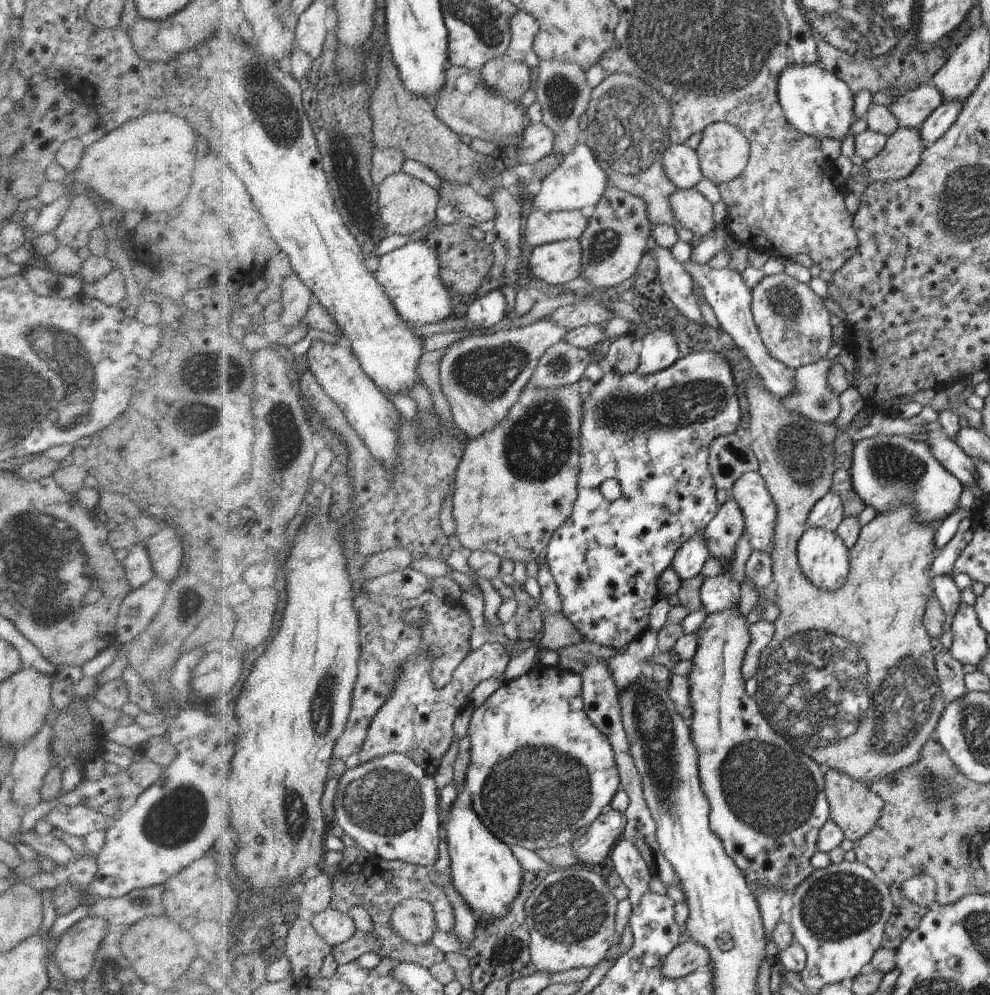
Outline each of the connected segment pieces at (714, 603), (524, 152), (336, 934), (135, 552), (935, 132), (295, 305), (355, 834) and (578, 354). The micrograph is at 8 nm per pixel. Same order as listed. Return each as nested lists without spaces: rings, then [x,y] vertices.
[[[727,572],[704,578],[700,586],[700,602],[708,614],[737,608],[742,595],[740,583],[732,580]]]
[[[536,123],[525,127],[516,149],[515,163],[534,164],[552,153],[554,134],[546,124]]]
[[[330,908],[312,920],[316,930],[333,946],[348,942],[356,933],[356,922],[346,911]]]
[[[144,541],[130,546],[127,550],[128,555],[121,563],[124,565],[126,578],[133,591],[154,577],[154,571]]]
[[[943,102],[933,112],[933,114],[918,129],[925,147],[934,144],[939,138],[942,138],[954,122],[960,116],[962,111],[962,102]]]
[[[298,274],[290,276],[282,288],[284,312],[280,316],[281,324],[288,329],[296,328],[306,318],[310,310],[310,302],[315,300],[316,296]]]
[[[402,752],[363,762],[339,780],[334,823],[373,856],[401,860],[433,869],[440,860],[441,789],[426,767]]]
[[[560,341],[540,356],[530,384],[540,390],[571,386],[582,378],[591,359],[591,351]]]

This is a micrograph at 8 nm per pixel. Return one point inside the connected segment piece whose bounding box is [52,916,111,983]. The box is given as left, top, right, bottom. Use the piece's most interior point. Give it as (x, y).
(75, 953)

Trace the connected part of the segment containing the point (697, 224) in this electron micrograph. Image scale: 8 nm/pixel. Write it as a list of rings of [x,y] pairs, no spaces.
[[[695,187],[676,188],[676,192],[670,196],[670,208],[676,222],[696,236],[706,236],[716,229],[712,206]]]

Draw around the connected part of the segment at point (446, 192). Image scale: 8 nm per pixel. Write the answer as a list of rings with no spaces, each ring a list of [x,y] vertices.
[[[440,176],[444,182],[444,188],[440,188],[441,202],[443,205],[453,205],[462,214],[470,216],[476,223],[488,222],[496,218],[496,206],[488,197],[482,196],[472,189],[470,184],[450,182],[444,176]]]

